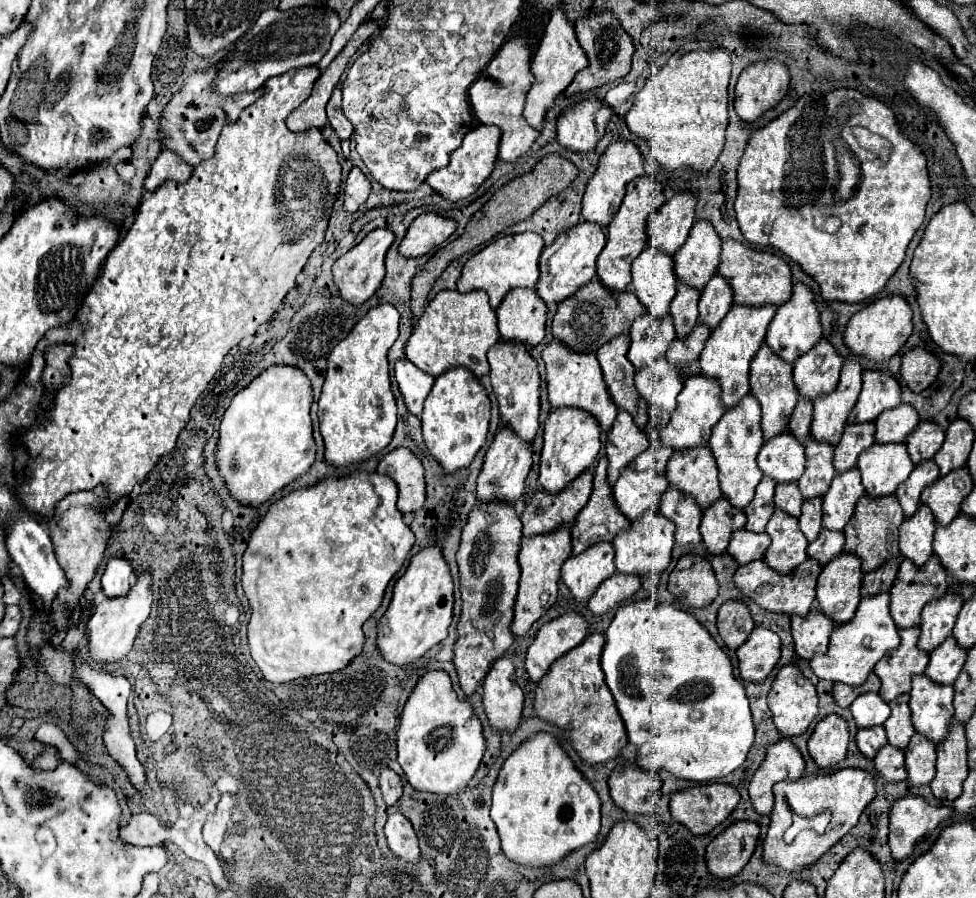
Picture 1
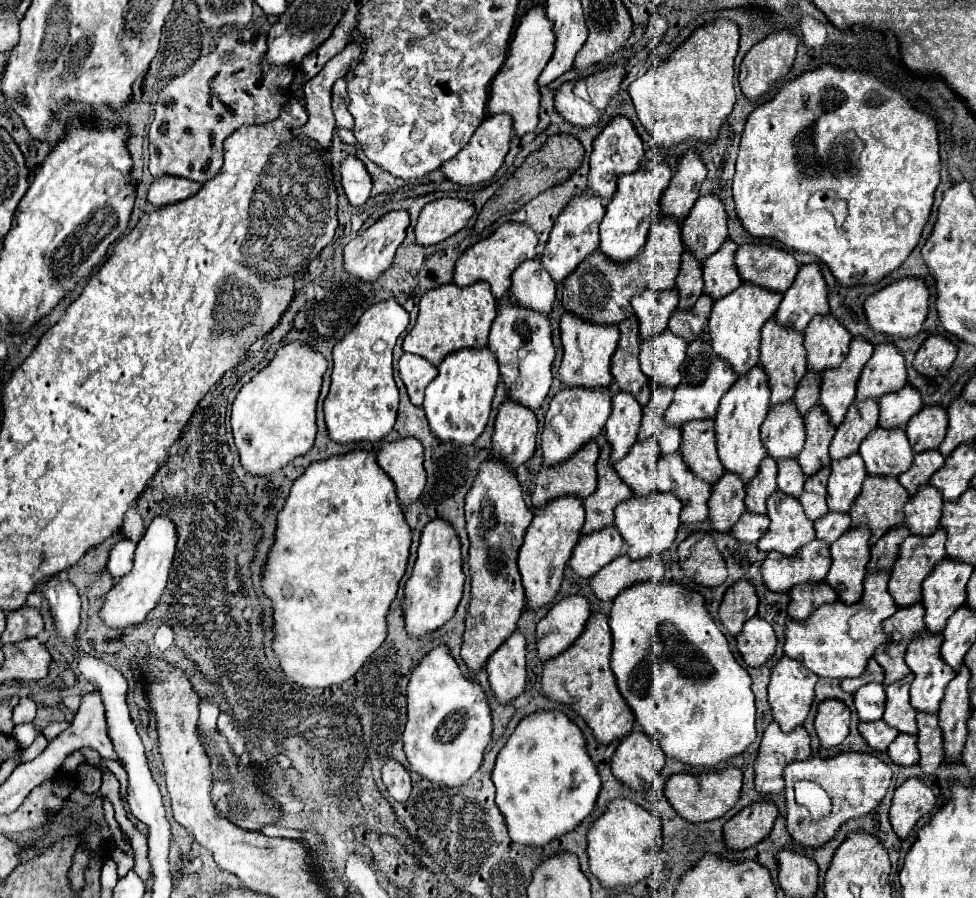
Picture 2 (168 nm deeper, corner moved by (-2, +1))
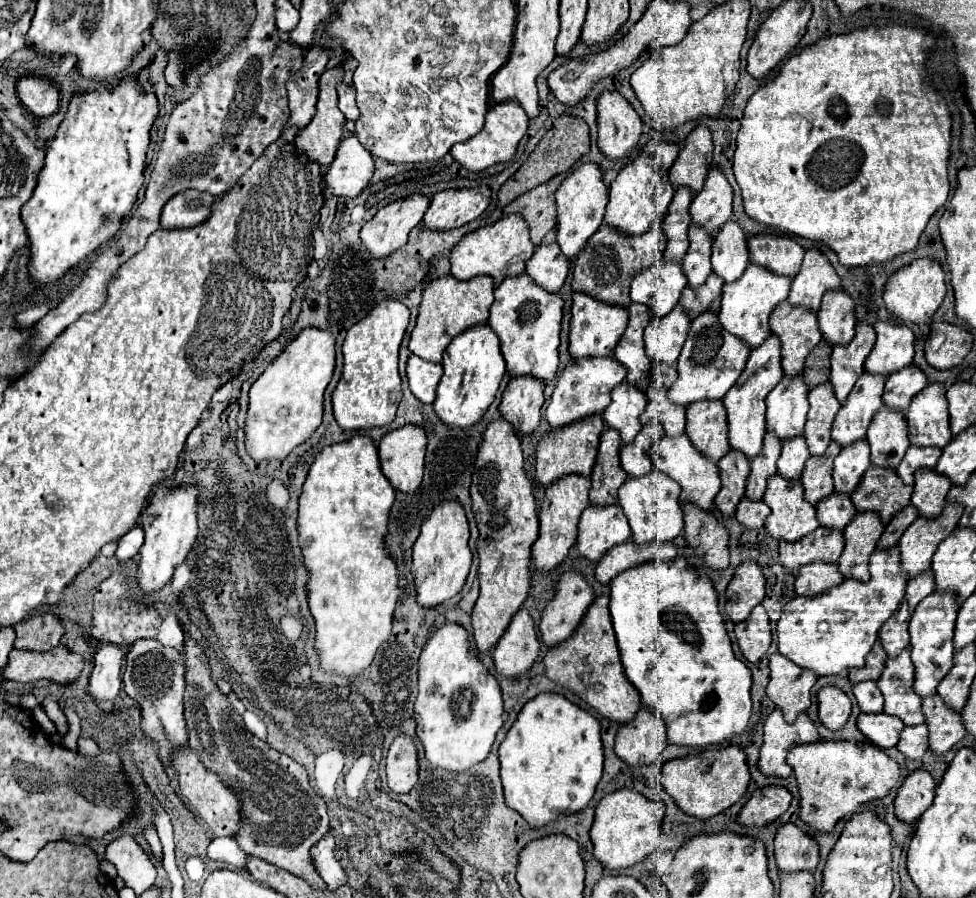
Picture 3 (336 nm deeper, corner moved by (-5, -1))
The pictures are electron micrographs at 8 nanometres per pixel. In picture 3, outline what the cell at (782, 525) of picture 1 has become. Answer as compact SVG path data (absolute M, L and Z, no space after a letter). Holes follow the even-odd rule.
M776 474L768 480L762 500L772 510L766 520L766 532L776 540L798 542L820 526L816 520L816 508L804 500L804 488L800 482L786 482Z

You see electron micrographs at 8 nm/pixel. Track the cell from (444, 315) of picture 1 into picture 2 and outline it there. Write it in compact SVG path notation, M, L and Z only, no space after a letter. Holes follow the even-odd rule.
M479 280L465 288L457 284L443 284L425 292L419 300L419 316L413 330L403 340L403 350L423 356L433 366L439 366L449 352L461 348L483 348L487 344L489 328L495 320L495 298L489 292L489 284Z

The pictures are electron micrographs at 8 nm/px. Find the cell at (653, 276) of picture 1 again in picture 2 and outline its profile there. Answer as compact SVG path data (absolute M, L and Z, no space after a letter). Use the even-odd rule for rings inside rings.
M663 216L651 230L643 248L643 280L655 290L675 286L685 246L681 240L681 226L675 218Z

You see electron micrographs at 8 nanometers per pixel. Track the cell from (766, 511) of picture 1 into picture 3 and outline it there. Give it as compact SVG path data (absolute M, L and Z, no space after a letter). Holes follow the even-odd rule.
M766 434L762 452L758 454L758 458L750 462L750 480L746 486L746 498L756 500L756 502L762 500L768 480L776 474L776 462L780 456L780 448L782 448L782 442L778 442L774 434Z

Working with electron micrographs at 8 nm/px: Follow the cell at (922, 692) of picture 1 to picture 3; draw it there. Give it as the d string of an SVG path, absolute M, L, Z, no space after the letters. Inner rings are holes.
M932 592L928 598L924 598L914 610L910 620L910 646L912 646L912 664L916 668L916 680L914 680L914 692L920 698L928 698L936 694L938 684L946 674L952 670L952 636L954 636L954 620L958 612L958 604L954 602L954 594L950 592Z

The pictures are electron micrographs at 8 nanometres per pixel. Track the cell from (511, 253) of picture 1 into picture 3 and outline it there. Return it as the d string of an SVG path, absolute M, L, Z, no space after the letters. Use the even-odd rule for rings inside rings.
M510 214L490 226L484 226L484 228L478 228L478 230L466 234L458 242L458 246L452 250L450 264L452 264L452 272L454 272L456 280L470 280L474 276L486 274L486 276L494 278L496 286L500 286L504 282L504 278L522 274L524 264L526 264L526 260L532 258L532 254L534 254L534 244L530 242L528 226L526 226L524 218L520 214Z

